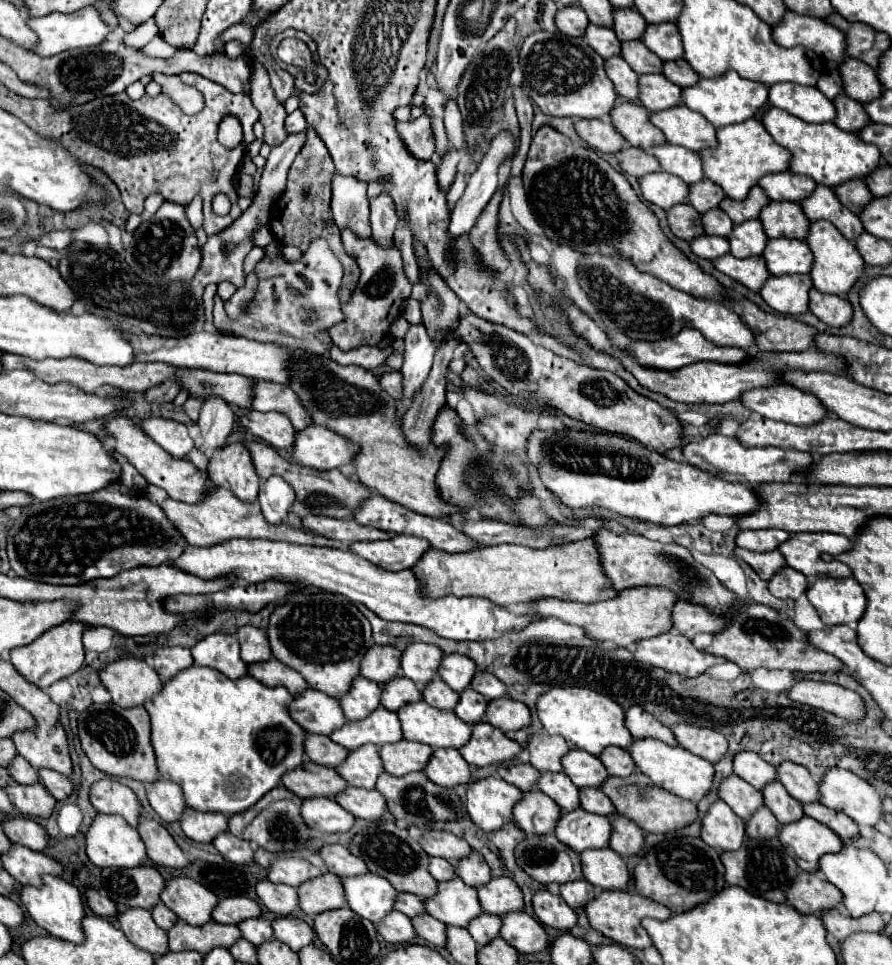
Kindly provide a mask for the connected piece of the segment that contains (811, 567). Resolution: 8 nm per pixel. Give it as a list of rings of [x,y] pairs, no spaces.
[[[795,533],[781,553],[787,559],[787,565],[795,571],[801,571],[805,577],[851,577],[851,569],[839,561],[823,561],[821,555],[841,555],[853,549],[853,541],[837,533]]]

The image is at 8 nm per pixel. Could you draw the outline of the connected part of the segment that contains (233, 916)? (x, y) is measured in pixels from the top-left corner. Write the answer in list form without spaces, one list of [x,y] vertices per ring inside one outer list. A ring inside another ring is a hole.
[[[225,897],[217,901],[217,905],[213,907],[213,921],[217,923],[235,923],[237,925],[243,919],[251,919],[259,915],[261,915],[261,909],[257,901],[247,899],[247,897]]]

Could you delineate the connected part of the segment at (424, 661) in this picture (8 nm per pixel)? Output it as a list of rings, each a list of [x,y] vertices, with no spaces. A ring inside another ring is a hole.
[[[411,643],[411,645],[407,645],[407,649],[403,651],[403,657],[401,657],[403,675],[409,677],[411,681],[415,681],[419,687],[423,687],[435,675],[435,669],[437,669],[441,657],[443,657],[443,651],[435,645]]]

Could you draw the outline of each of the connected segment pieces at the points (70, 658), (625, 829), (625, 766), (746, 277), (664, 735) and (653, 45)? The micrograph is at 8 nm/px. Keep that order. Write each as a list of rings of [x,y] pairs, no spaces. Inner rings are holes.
[[[65,621],[59,627],[49,629],[47,633],[43,633],[39,639],[35,639],[33,643],[25,645],[25,647],[17,647],[11,649],[11,663],[13,667],[33,685],[47,689],[49,685],[53,685],[59,679],[65,679],[69,675],[73,675],[75,671],[81,669],[83,665],[83,643],[81,643],[81,635],[83,635],[83,627],[79,621]]]
[[[613,815],[611,819],[611,839],[609,847],[619,855],[637,855],[643,847],[643,831],[623,815]]]
[[[605,747],[599,755],[599,761],[605,765],[607,773],[611,777],[627,777],[635,771],[635,765],[633,765],[633,759],[629,757],[629,753],[621,747]]]
[[[729,253],[723,257],[717,257],[713,261],[715,269],[721,273],[729,275],[731,279],[739,281],[751,291],[759,291],[765,279],[769,279],[769,271],[765,269],[765,259],[763,257],[749,257],[749,259],[737,259],[731,257]]]
[[[633,705],[625,711],[625,727],[635,739],[645,739],[645,737],[655,737],[667,745],[677,745],[673,733],[669,727],[661,725],[651,713],[643,711],[639,705]]]
[[[673,23],[647,25],[641,35],[641,41],[663,61],[681,59],[681,39],[677,37],[677,27]]]

